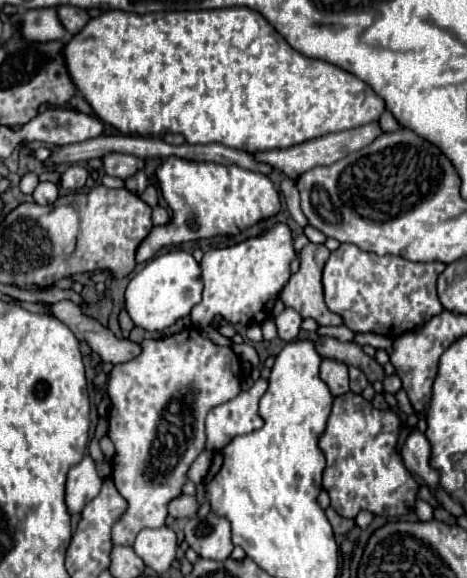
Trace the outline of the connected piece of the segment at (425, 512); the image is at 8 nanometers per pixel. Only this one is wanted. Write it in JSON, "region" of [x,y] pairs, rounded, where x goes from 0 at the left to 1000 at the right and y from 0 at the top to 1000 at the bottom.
{"region":[[[895,865],[895,869],[891,869],[887,886],[891,886],[891,889],[895,889],[895,896],[899,896],[899,900],[908,900],[908,903],[916,903],[916,900],[925,900],[925,896],[929,896],[929,882],[925,882],[925,875],[921,875],[916,869],[908,869],[908,865]]]}

